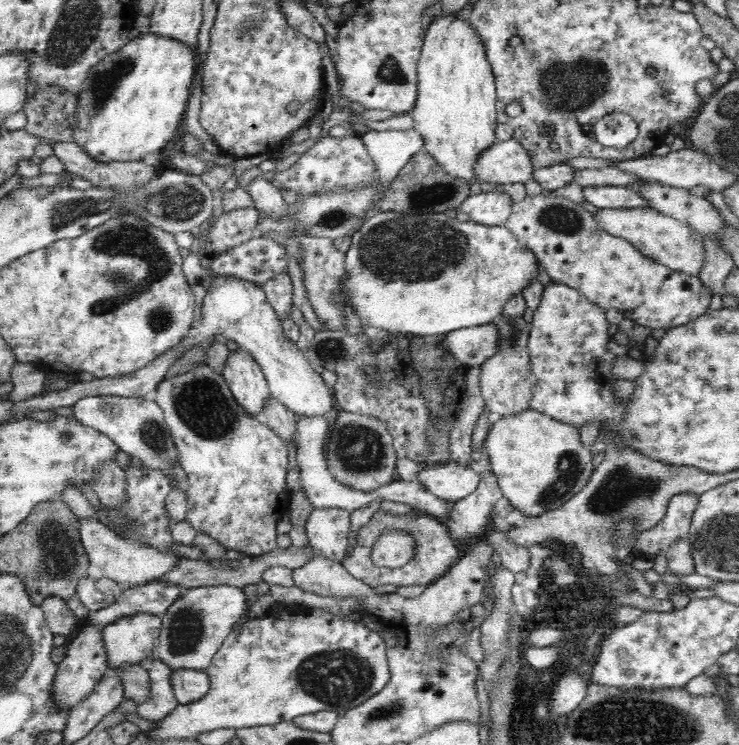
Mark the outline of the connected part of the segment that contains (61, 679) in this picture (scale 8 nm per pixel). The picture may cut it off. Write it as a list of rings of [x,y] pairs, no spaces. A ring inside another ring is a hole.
[[[92,622],[89,623],[76,632],[74,640],[68,644],[68,653],[60,662],[57,670],[58,674],[54,680],[54,698],[61,708],[69,706],[70,710],[73,709],[80,700],[87,698],[94,691],[98,682],[109,673],[104,627],[96,627],[92,625]]]

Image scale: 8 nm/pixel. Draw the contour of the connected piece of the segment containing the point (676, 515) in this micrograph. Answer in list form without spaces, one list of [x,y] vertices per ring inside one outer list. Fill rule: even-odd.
[[[677,494],[670,499],[667,513],[654,528],[645,530],[638,534],[636,542],[634,542],[634,561],[636,559],[652,560],[658,556],[658,552],[665,552],[672,546],[678,539],[687,539],[691,529],[691,522],[698,504],[699,496],[694,494]]]

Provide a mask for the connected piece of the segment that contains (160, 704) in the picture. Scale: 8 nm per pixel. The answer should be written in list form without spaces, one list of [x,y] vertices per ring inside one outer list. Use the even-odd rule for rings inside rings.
[[[157,657],[149,668],[151,696],[137,706],[138,717],[150,722],[163,721],[179,704],[174,693],[170,667],[164,665]]]

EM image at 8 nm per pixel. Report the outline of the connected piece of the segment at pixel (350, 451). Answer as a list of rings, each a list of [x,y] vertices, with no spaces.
[[[340,410],[332,430],[329,430],[326,453],[328,468],[333,477],[351,489],[370,492],[397,479],[397,454],[392,435],[385,423],[376,418]]]

